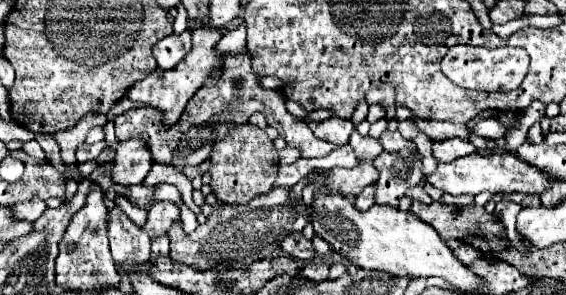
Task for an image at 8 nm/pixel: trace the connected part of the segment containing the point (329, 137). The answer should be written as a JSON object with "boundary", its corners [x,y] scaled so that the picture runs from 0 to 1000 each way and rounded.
{"boundary":[[[578,400],[571,414],[560,420],[557,434],[557,461],[578,481],[588,481],[595,495],[606,495],[617,481],[617,461],[624,447],[624,414],[610,407],[610,400]]]}

